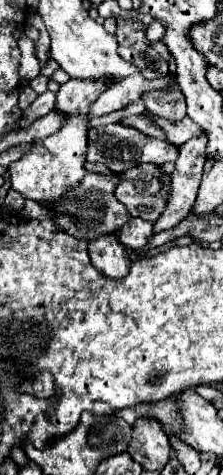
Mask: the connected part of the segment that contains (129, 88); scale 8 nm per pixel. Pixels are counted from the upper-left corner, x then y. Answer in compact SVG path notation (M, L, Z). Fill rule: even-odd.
M140 73L134 75L134 77L128 77L126 81L120 81L118 85L112 85L110 89L106 89L92 105L90 105L90 111L88 111L88 117L100 117L100 115L106 115L106 113L112 113L112 111L118 111L138 99L144 97L144 93L148 91L154 91L154 89L160 89L160 91L166 91L172 87L172 83L176 81L174 79L154 79L154 81L148 81L144 79Z

